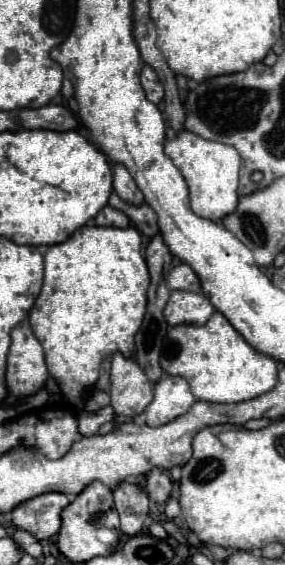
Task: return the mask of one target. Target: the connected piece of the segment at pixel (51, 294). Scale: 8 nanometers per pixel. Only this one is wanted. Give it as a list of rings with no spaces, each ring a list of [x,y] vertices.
[[[86,225],[74,231],[64,243],[52,245],[44,255],[44,285],[30,309],[30,327],[34,337],[42,343],[46,365],[50,377],[58,383],[66,403],[80,405],[72,407],[76,411],[84,409],[86,395],[94,389],[98,381],[98,369],[104,357],[112,353],[124,353],[132,357],[134,335],[142,325],[146,313],[146,291],[150,285],[148,267],[142,255],[142,237],[134,227],[98,227]]]

